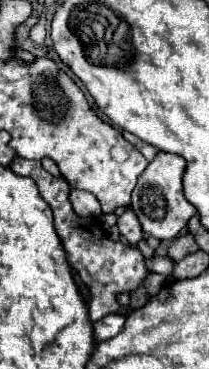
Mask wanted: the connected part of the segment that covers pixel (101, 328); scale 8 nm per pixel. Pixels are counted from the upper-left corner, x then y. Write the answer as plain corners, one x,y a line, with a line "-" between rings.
120,313
102,317
100,321
94,323
94,337
96,337
96,341
106,341
106,339
116,337
122,331
124,323
126,323
126,317
120,315

